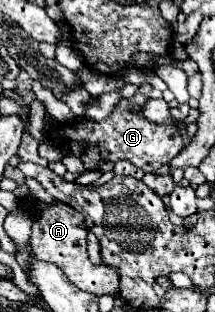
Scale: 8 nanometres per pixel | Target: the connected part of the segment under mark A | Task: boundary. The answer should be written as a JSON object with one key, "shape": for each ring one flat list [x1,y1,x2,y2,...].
{"shape":[[29,198,29,206,27,206,29,214,35,216,33,222,33,230,31,230,31,250,33,254,43,260,43,262,51,262,55,266,59,266,63,270,63,274,81,290,103,296,103,294,115,294,119,290,119,276,113,268,105,268,105,266,95,266,89,260,87,254,87,234,89,228,83,220,83,214,77,212,75,208,71,208,69,204,57,202,57,204,43,204,39,200]]}

